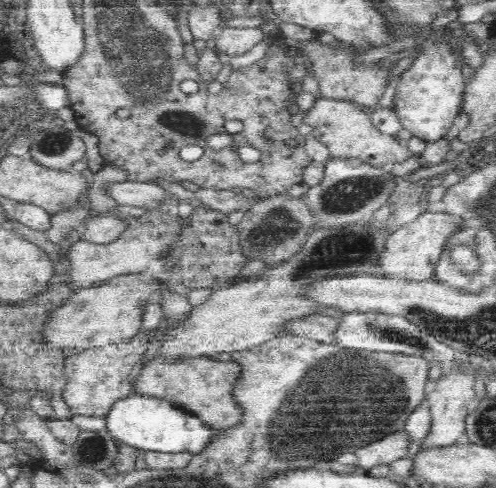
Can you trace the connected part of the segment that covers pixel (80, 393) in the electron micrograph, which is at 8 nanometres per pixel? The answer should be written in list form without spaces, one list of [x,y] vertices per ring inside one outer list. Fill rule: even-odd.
[[[142,331],[131,340],[102,347],[79,350],[76,354],[66,358],[65,379],[67,380],[67,385],[62,394],[63,399],[70,408],[71,414],[104,418],[108,408],[110,408],[116,400],[120,400],[132,394],[131,375],[134,372],[134,368],[140,364],[142,356],[148,349],[151,337],[150,334]]]

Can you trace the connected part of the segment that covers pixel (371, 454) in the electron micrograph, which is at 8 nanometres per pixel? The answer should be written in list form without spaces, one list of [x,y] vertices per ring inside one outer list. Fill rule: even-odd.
[[[402,428],[357,450],[355,452],[357,455],[356,466],[359,465],[367,471],[378,464],[388,465],[394,460],[404,458],[410,452],[412,444],[414,444],[412,435],[405,428]]]

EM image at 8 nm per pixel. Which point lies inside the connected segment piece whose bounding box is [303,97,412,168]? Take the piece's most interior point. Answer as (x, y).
(351, 134)

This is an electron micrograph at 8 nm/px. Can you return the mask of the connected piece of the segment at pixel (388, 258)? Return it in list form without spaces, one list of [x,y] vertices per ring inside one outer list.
[[[425,212],[416,220],[401,222],[400,228],[388,239],[385,254],[381,260],[381,272],[392,278],[425,280],[435,276],[441,254],[446,250],[449,240],[466,228],[465,220],[451,212]]]

